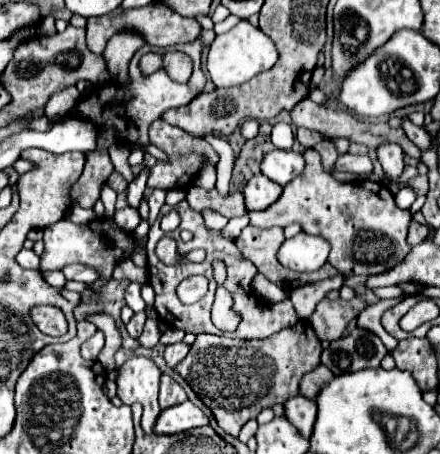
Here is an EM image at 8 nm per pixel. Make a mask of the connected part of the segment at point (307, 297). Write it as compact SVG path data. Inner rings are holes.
M337 275L333 279L325 279L319 283L309 283L305 287L299 287L297 291L289 293L289 299L291 299L297 315L307 319L313 313L319 299L323 299L323 295L327 295L331 289L341 289L341 285L343 285L343 275Z

